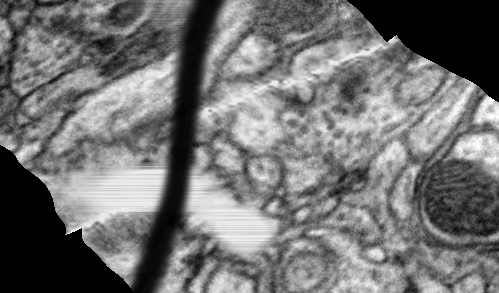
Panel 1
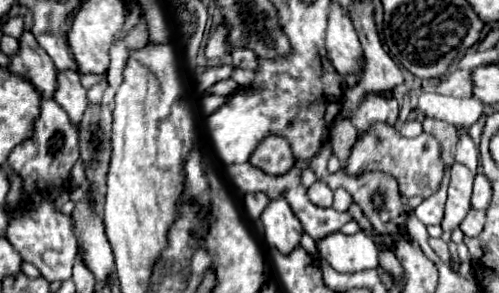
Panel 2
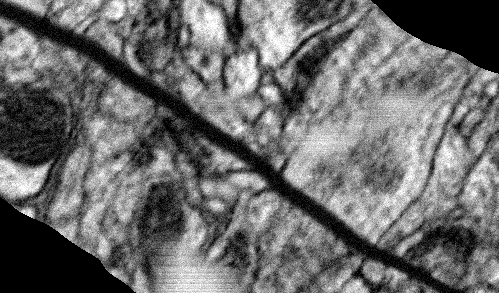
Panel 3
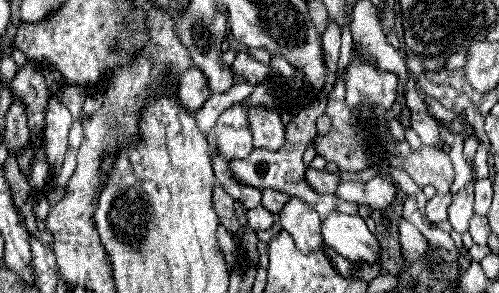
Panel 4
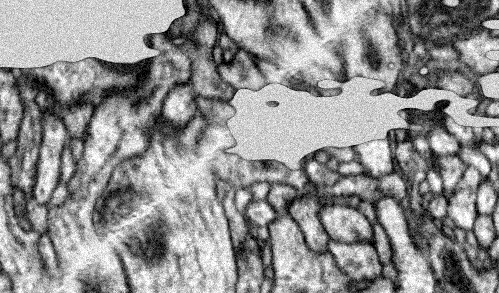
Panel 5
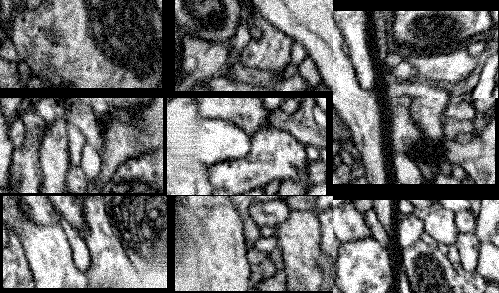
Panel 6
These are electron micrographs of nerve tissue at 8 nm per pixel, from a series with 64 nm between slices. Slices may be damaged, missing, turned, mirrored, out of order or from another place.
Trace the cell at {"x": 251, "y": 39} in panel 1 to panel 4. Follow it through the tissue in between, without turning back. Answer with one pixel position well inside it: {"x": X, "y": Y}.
{"x": 194, "y": 90}

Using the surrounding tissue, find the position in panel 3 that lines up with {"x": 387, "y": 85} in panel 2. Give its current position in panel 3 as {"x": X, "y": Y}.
{"x": 101, "y": 100}

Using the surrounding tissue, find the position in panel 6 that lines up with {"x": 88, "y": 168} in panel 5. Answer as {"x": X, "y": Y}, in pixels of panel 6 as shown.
{"x": 93, "y": 160}

